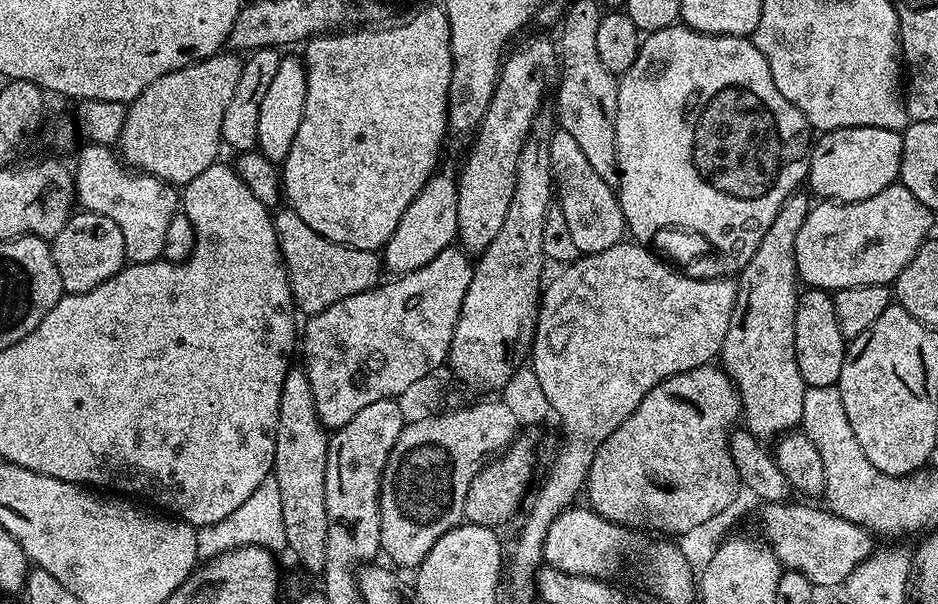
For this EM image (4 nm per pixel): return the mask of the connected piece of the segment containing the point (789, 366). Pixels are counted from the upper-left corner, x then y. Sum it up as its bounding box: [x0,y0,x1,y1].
[719,194,810,442]

